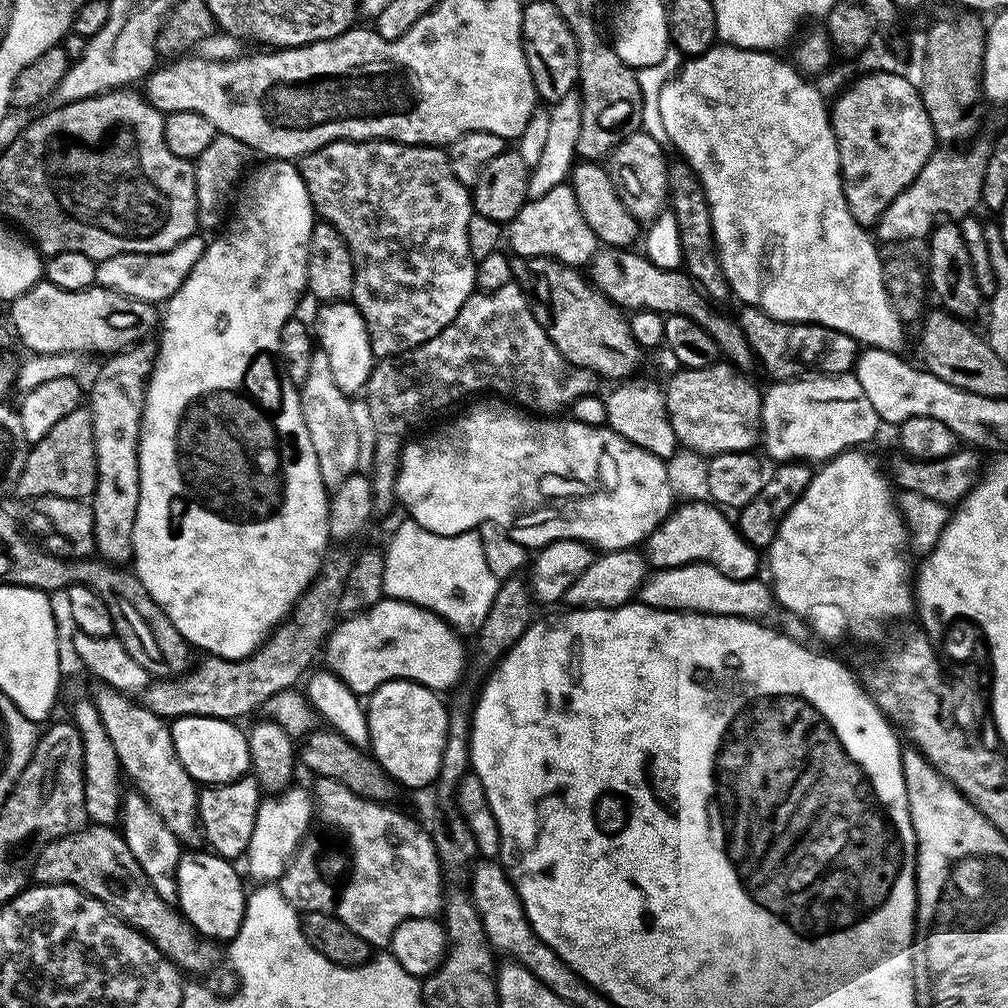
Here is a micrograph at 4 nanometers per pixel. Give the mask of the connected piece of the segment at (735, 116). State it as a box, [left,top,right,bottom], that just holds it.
[658,43,905,353]

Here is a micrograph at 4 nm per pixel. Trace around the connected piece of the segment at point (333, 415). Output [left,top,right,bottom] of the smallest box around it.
[298,350,362,490]

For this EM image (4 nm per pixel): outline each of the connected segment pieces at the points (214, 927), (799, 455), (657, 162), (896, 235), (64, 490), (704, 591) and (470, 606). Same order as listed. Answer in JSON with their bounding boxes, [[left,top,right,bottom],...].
[[176,850,246,942],[759,374,882,462],[607,130,669,222],[874,139,989,244],[14,406,97,502],[638,562,774,620],[384,519,501,633]]

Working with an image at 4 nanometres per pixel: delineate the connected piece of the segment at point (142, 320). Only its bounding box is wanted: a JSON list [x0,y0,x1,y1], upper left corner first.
[10,278,158,356]

